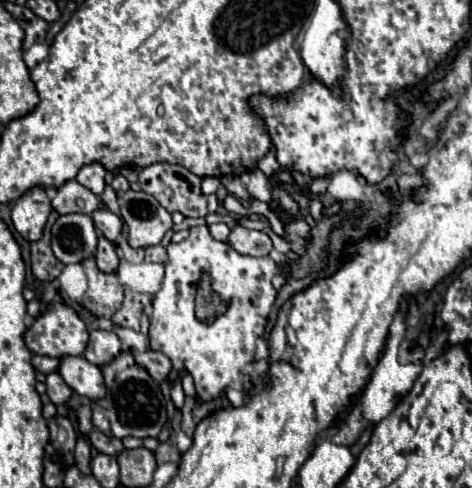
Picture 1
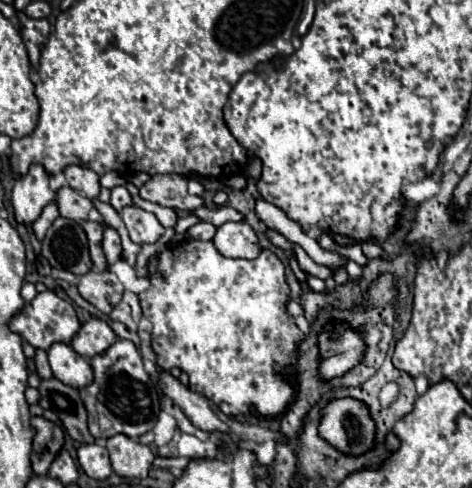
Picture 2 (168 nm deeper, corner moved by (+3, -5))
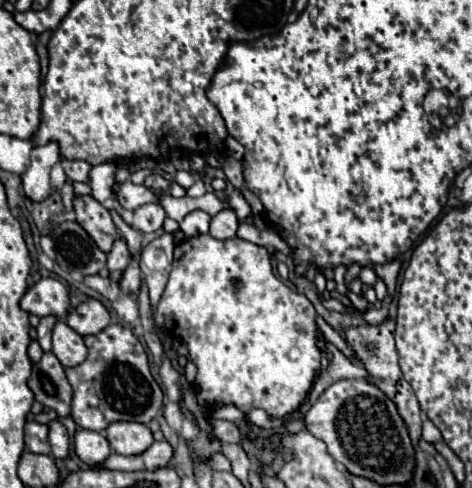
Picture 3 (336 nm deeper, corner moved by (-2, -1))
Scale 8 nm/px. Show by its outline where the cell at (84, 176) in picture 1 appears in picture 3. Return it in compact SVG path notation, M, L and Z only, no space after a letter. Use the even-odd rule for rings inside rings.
M61 159L61 165L65 169L65 175L71 179L71 181L89 181L89 169L91 165L87 161L81 161L81 159Z

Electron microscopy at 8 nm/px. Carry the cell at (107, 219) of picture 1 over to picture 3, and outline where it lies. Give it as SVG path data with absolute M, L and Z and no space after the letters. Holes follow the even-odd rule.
M117 239L109 257L107 257L107 269L111 273L123 273L131 261L131 253L127 249L127 243L123 239Z

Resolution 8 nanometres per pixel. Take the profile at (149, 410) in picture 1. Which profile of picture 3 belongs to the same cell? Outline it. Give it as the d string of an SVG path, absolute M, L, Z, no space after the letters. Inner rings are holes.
M107 325L99 335L83 337L89 349L87 359L77 367L67 367L65 375L73 387L71 419L81 429L103 431L113 421L149 423L163 407L163 393L149 371L143 345L125 325Z

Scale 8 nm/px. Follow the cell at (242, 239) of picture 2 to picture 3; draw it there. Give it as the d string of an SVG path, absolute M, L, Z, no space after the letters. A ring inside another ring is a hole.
M221 209L215 217L211 217L211 227L209 227L209 235L215 239L231 239L235 237L239 227L237 215L231 209Z

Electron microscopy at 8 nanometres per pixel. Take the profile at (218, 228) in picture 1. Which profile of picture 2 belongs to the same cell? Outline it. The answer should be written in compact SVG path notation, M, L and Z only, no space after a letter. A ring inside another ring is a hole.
M202 221L202 223L194 225L194 227L190 227L190 229L188 229L188 235L190 235L192 239L200 239L200 241L212 241L212 239L214 239L214 231L216 231L216 227L214 227L212 223Z

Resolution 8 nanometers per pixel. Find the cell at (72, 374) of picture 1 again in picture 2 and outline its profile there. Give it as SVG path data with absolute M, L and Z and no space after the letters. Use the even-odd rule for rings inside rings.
M56 343L48 349L48 361L56 379L66 383L68 387L82 389L94 381L94 373L90 363L80 357L70 345Z

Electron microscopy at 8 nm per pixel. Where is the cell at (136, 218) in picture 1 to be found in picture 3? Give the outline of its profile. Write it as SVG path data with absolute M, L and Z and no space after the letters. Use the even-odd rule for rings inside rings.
M145 203L133 211L131 227L143 233L153 233L163 227L163 219L165 219L165 211L159 203Z

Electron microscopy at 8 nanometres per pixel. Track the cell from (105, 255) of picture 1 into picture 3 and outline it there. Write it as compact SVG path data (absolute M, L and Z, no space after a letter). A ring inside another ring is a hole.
M79 195L73 199L73 209L77 223L93 237L97 247L105 253L111 251L111 243L117 239L117 229L113 225L111 213L95 201L91 195Z

